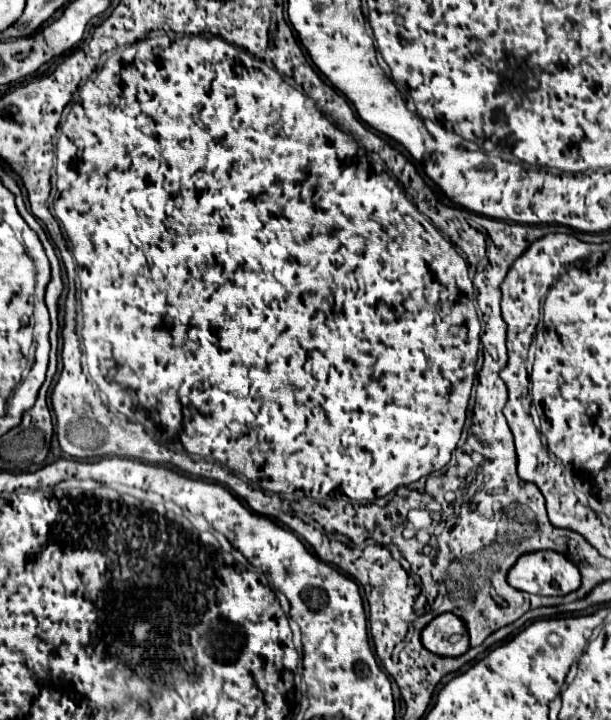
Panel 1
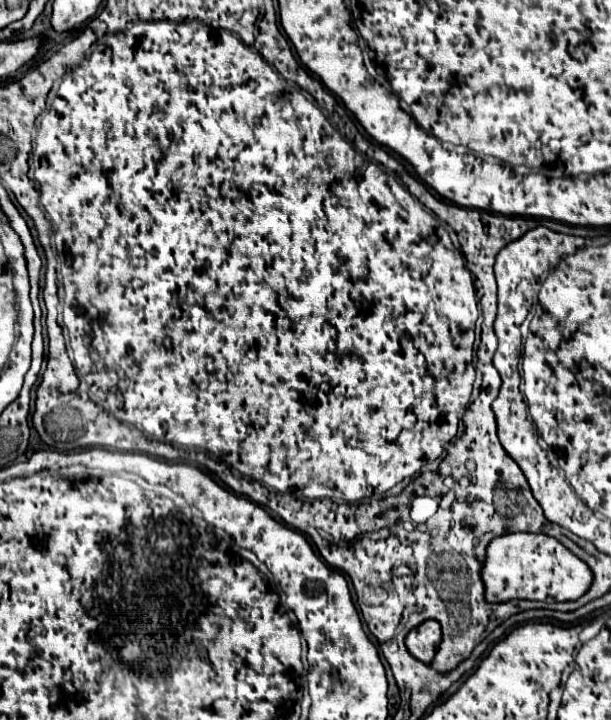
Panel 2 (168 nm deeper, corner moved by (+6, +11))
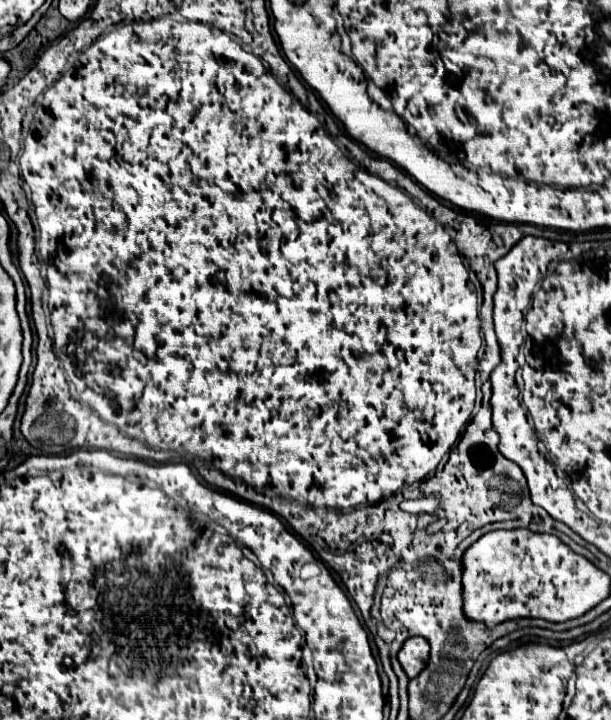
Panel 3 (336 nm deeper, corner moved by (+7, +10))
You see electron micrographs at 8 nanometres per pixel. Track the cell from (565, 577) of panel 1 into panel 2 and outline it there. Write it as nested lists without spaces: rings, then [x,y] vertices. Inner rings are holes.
[[[507,533],[489,543],[481,577],[489,603],[501,603],[515,597],[533,601],[545,601],[547,597],[553,597],[557,601],[567,601],[579,599],[589,589],[593,573],[587,563],[583,563],[563,543],[549,535]]]

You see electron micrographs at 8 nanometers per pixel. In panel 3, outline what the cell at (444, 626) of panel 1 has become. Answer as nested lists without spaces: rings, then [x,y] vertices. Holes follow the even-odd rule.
[[[408,638],[408,642],[404,642],[402,650],[398,652],[398,662],[410,680],[416,678],[420,670],[424,670],[428,662],[428,652],[430,646],[428,642],[424,642],[424,638]]]

